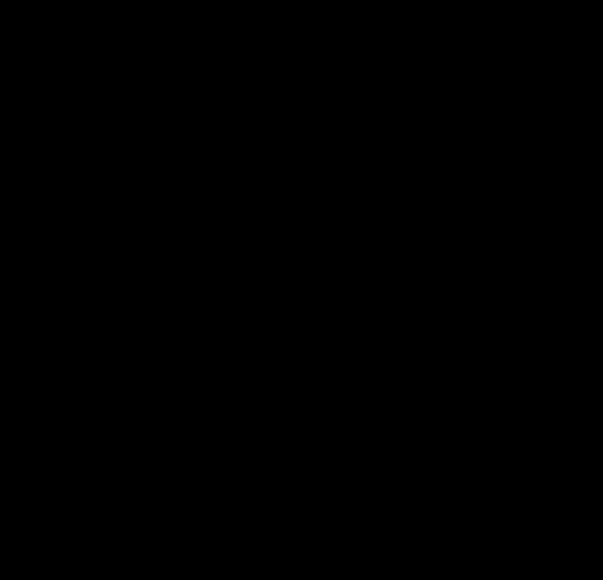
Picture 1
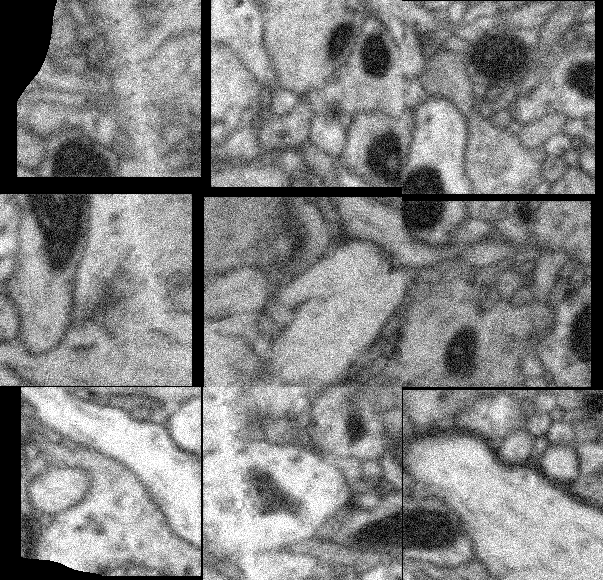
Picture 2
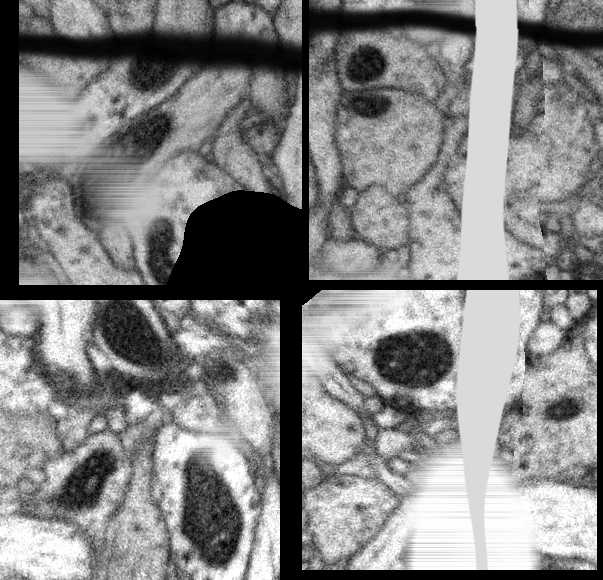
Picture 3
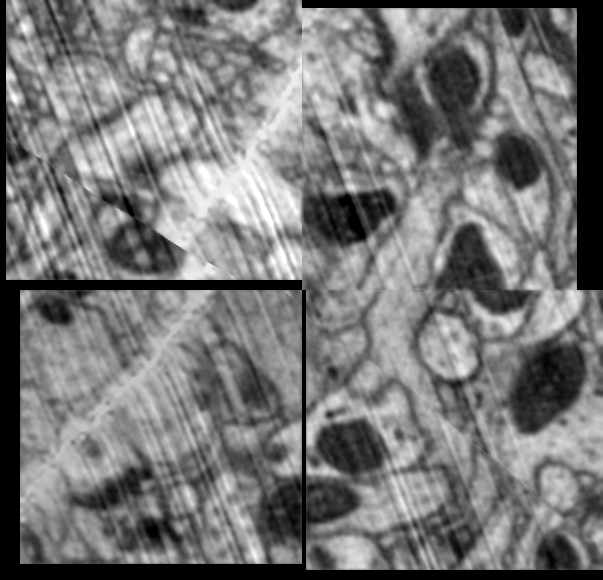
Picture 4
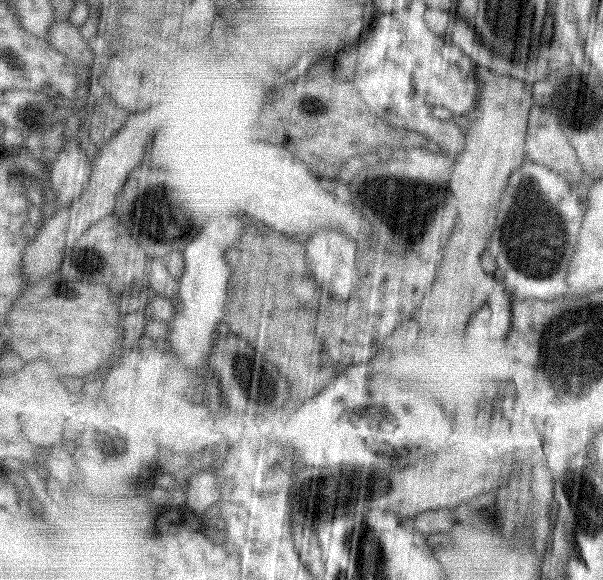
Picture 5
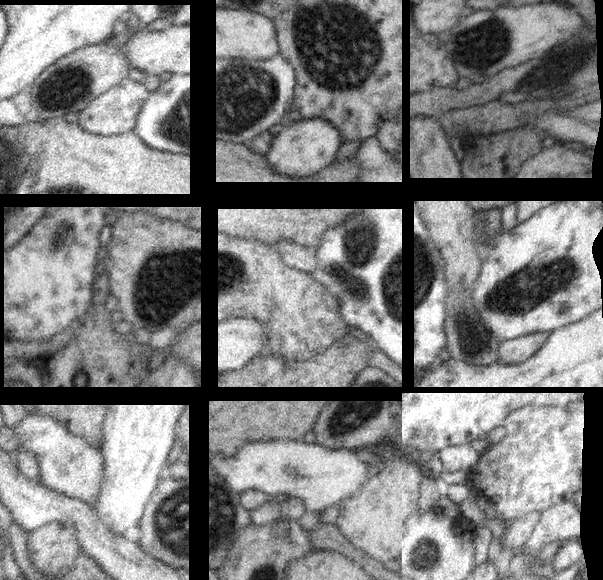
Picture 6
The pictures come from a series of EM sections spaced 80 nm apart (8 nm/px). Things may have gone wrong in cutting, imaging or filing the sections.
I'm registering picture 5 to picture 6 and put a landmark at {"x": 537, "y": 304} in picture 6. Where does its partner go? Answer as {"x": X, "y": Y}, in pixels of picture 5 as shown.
{"x": 350, "y": 563}

